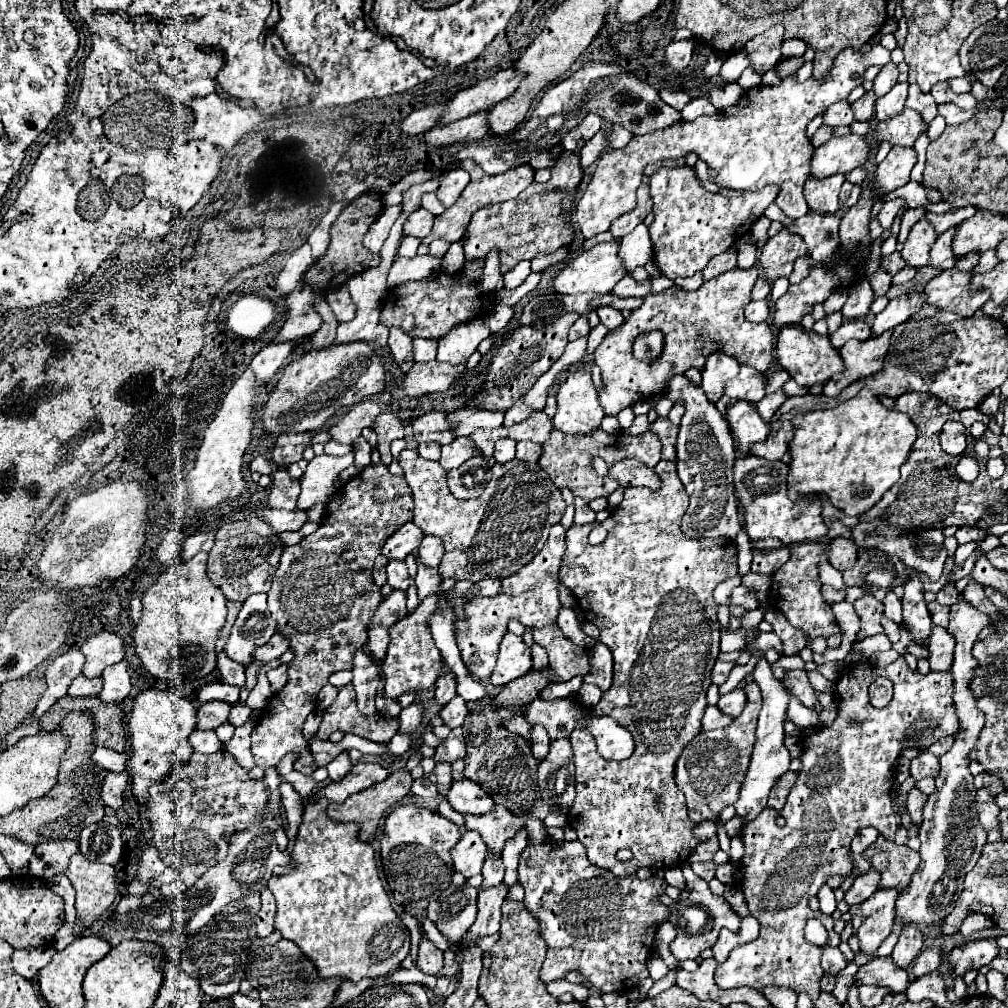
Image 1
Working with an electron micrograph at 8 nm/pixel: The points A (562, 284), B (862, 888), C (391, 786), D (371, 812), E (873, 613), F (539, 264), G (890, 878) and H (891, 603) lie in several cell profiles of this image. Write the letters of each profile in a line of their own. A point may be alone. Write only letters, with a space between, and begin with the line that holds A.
A
B
C D
E
F
G
H

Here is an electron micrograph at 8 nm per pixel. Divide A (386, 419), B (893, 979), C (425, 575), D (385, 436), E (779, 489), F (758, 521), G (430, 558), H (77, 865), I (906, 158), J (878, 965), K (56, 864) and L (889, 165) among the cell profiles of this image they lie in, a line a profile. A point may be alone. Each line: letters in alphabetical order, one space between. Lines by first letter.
A D
B J
C
E F
G
H
I L
K

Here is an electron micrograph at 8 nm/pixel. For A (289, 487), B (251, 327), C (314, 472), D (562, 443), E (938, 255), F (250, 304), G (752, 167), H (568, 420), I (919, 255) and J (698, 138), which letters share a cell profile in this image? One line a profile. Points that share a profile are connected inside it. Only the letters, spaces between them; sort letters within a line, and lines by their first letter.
A
B F
C
D
E
G J
H
I

